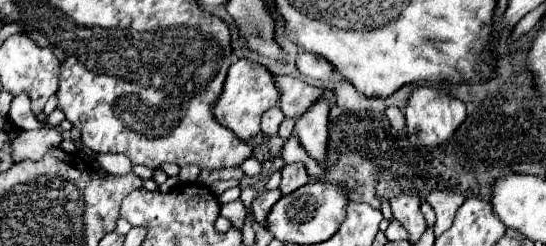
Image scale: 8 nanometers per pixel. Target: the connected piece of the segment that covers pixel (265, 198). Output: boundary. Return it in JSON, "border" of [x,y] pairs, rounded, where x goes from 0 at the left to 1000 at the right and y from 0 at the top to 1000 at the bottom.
{"border":[[[500,768],[500,776],[485,776],[478,785],[467,817],[463,817],[463,858],[467,858],[467,898],[474,915],[485,923],[485,898],[489,898],[489,874],[496,858],[496,841],[515,809],[515,785],[511,768]]]}

